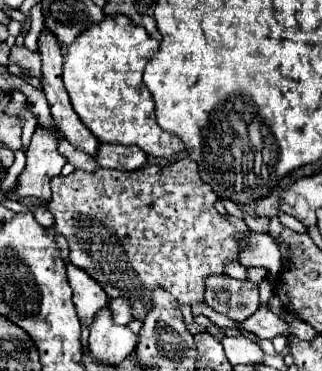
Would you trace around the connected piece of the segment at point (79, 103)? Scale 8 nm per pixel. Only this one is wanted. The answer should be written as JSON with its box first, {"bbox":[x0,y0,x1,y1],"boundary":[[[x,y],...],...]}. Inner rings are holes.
{"bbox":[64,16,186,158],"boundary":[[[126,16],[102,20],[100,26],[84,32],[64,54],[64,84],[74,112],[102,144],[138,146],[148,156],[174,158],[186,148],[176,134],[168,134],[154,120],[154,102],[142,82],[144,66],[158,54],[160,44]]]}

